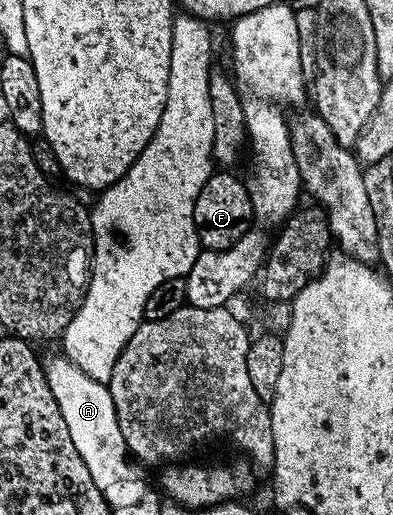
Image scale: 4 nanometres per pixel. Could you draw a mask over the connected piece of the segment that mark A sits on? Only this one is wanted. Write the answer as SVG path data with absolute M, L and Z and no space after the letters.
M67 355L58 356L43 363L44 375L50 384L51 394L58 404L59 412L66 420L66 428L83 463L89 469L90 478L102 491L115 489L125 482L143 479L143 467L130 459L128 445L123 439L114 409L113 397L108 386L100 381L91 380Z

